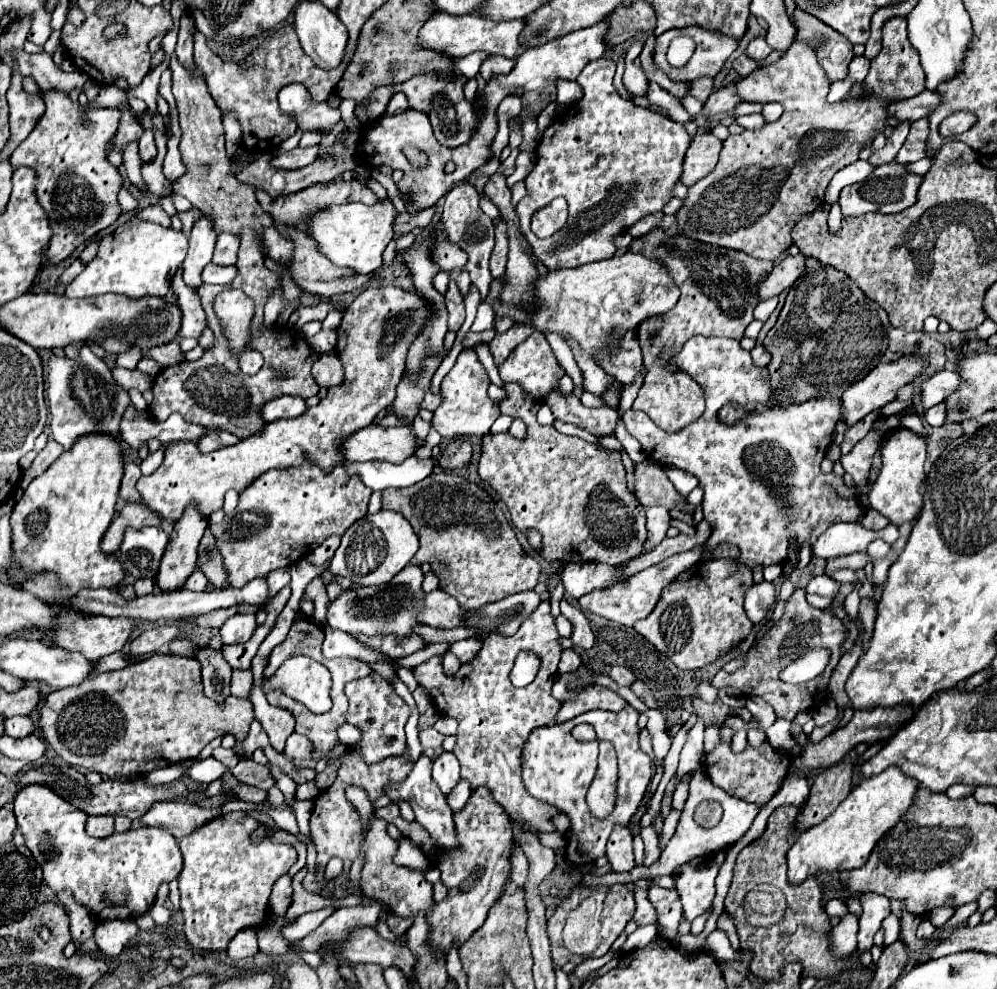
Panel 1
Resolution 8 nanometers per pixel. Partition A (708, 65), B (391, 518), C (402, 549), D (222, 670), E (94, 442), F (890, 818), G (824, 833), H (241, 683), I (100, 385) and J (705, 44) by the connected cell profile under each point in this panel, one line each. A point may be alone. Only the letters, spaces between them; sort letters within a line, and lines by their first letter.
A J
B C
D
E
F G
H
I

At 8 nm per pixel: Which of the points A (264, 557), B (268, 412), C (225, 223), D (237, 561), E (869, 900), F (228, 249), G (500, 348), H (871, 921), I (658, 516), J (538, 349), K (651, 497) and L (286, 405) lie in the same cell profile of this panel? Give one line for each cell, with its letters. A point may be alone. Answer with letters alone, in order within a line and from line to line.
A D
B L
C
E H
F
G
I
J
K

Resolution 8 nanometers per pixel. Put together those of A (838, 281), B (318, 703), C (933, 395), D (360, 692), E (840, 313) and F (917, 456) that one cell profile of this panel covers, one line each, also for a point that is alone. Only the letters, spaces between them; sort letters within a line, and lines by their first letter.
A E
B
C
D
F

